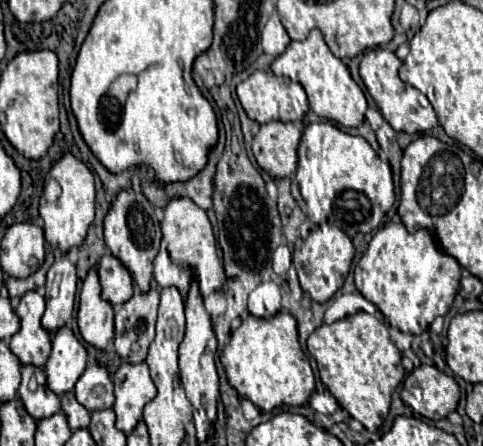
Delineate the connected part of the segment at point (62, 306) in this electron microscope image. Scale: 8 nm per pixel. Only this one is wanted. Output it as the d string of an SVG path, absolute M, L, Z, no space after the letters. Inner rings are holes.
M63 254L53 262L47 272L47 286L45 286L45 314L43 314L43 328L55 332L57 328L65 326L65 322L73 316L75 306L75 290L77 290L77 274L75 264L69 260L69 254Z

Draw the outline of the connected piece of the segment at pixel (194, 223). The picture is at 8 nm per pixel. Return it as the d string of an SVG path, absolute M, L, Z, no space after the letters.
M181 196L181 198L171 198L167 202L167 206L163 208L161 232L163 232L161 248L153 260L153 278L155 278L157 286L161 286L161 288L175 286L185 300L189 282L191 282L191 274L197 272L201 296L207 296L213 290L221 288L225 274L223 274L223 266L221 266L219 254L217 254L213 226L209 222L207 214L191 198Z

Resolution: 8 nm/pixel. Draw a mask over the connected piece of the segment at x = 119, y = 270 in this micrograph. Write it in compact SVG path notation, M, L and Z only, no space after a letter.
M105 254L101 258L99 280L101 280L101 290L105 300L109 300L113 306L123 304L135 292L135 284L129 270L113 254Z

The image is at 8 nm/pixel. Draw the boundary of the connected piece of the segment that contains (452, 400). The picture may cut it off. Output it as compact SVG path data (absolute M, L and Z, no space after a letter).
M423 364L405 378L401 398L413 412L437 422L457 408L459 386L445 372Z

